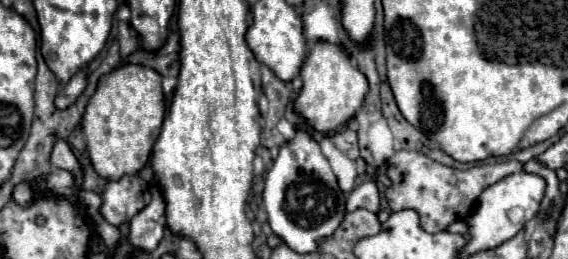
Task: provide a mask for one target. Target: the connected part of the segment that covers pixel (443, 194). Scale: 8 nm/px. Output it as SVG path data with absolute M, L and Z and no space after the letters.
M407 150L395 152L395 156L391 156L387 162L389 162L387 176L393 182L391 188L387 188L387 200L391 210L407 210L407 208L415 210L421 220L419 224L425 232L441 232L451 222L465 220L467 216L473 214L479 194L485 188L503 180L509 174L523 170L523 164L517 160L473 166L469 170L453 170L419 152L407 152Z

